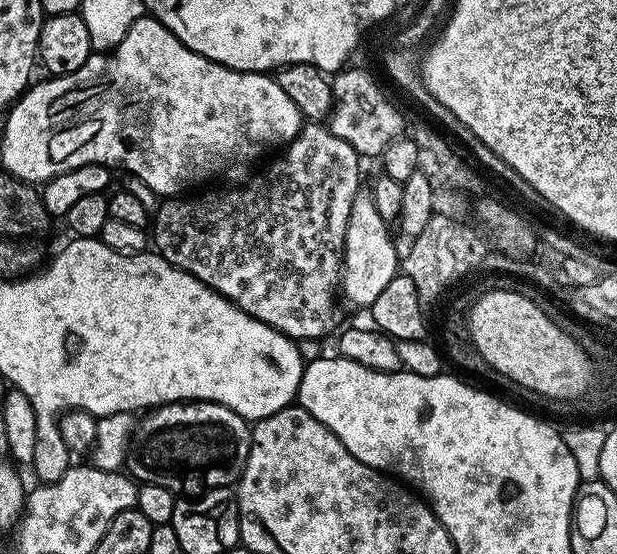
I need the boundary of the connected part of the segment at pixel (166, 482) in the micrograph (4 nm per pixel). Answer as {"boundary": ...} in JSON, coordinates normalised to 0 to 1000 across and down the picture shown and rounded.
{"boundary":[[[277,726],[243,738],[209,794],[201,847],[224,872],[250,870],[288,895],[376,879],[391,868],[407,809],[407,769],[353,726]]]}

